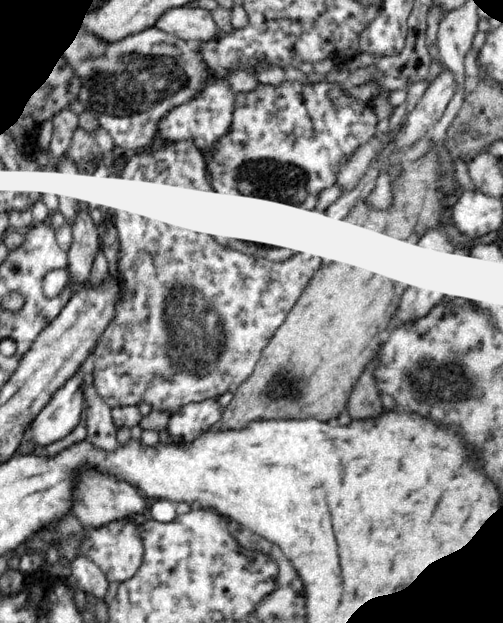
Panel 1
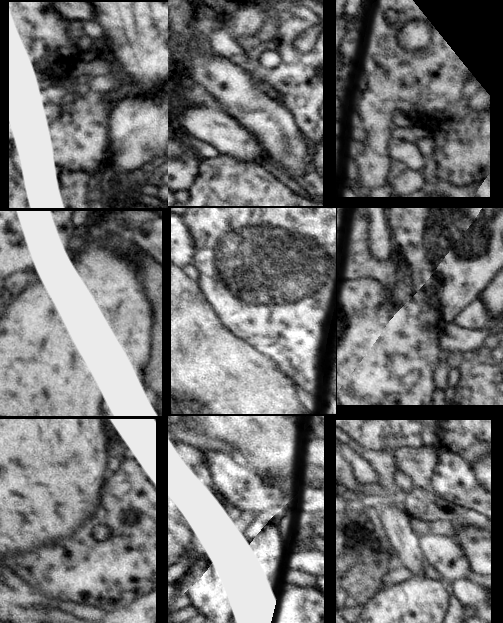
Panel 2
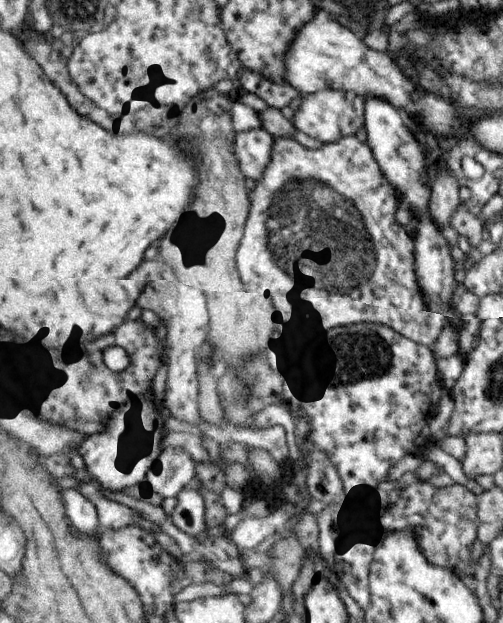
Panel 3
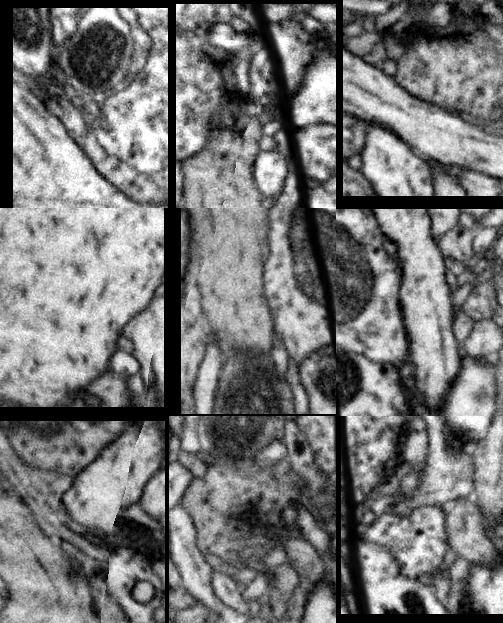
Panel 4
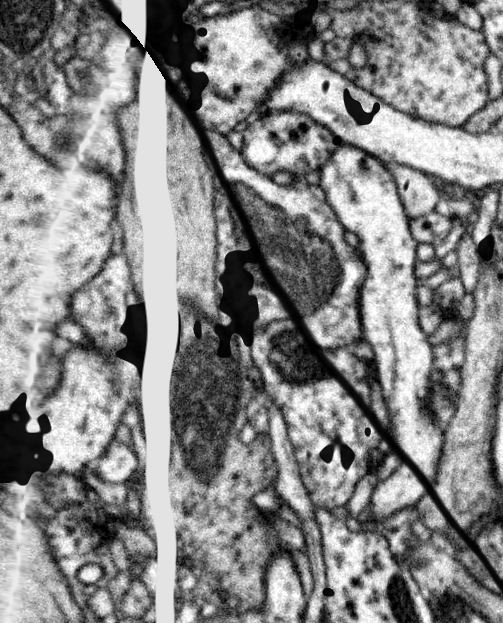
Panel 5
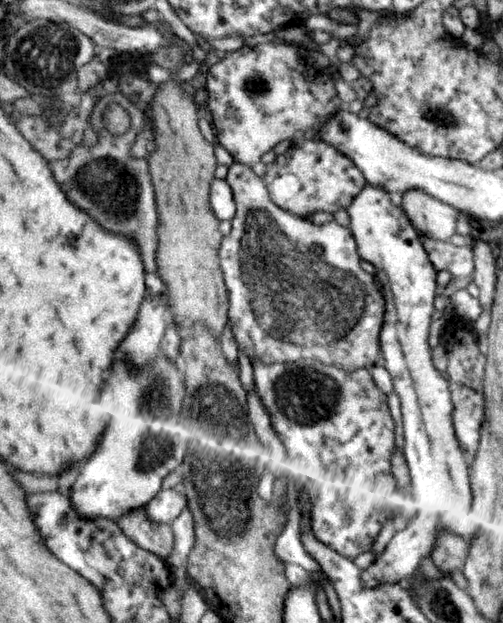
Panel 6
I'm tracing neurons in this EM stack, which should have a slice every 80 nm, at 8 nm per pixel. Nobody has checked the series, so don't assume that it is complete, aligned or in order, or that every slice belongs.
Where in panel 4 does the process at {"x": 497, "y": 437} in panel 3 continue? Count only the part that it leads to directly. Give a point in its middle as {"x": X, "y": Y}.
{"x": 449, "y": 474}

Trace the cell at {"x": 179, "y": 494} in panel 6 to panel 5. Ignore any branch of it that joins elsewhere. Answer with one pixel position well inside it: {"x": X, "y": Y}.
{"x": 120, "y": 464}

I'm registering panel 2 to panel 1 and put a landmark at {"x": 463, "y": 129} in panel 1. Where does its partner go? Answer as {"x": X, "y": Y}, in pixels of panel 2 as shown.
{"x": 356, "y": 535}

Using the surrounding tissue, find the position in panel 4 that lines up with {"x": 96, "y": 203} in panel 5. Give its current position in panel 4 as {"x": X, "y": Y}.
{"x": 153, "y": 238}

